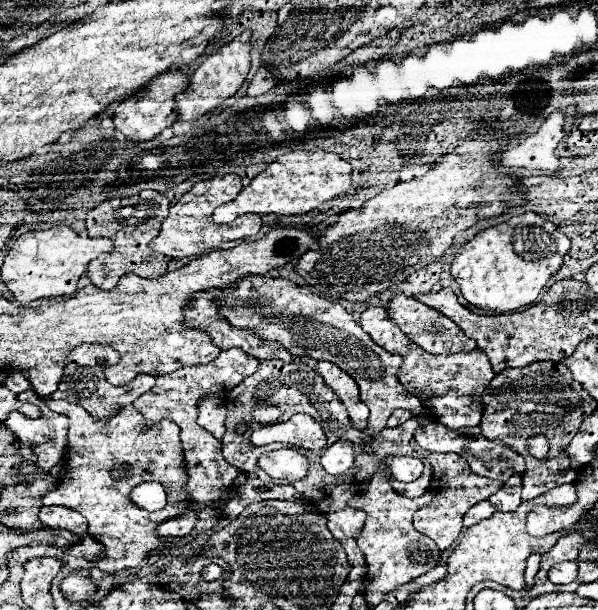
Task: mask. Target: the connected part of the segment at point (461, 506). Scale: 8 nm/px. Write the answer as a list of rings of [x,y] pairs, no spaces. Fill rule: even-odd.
[[[414,438],[410,441],[410,444],[417,453],[420,453],[431,464],[433,469],[431,491],[435,496],[427,506],[423,506],[423,516],[427,516],[427,518],[423,518],[423,522],[429,522],[429,524],[415,524],[415,528],[419,532],[423,532],[425,536],[433,538],[437,542],[439,550],[443,552],[457,540],[457,536],[459,536],[459,532],[463,528],[463,524],[461,524],[463,514],[473,504],[477,504],[481,500],[489,500],[503,486],[503,482],[473,474],[469,464],[459,454],[441,454],[425,451],[419,447]]]

